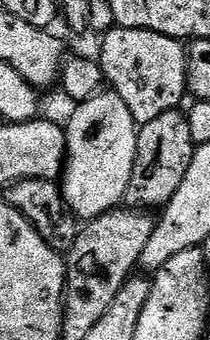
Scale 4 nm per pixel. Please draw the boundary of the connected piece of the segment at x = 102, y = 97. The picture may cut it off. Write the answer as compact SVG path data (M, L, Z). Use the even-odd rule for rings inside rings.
M101 90L73 108L76 109L66 123L68 154L62 173L62 191L74 215L87 222L121 207L127 197L138 126L126 102L111 90Z

